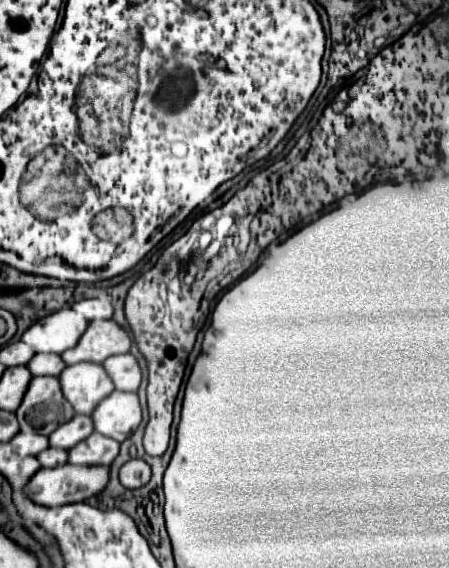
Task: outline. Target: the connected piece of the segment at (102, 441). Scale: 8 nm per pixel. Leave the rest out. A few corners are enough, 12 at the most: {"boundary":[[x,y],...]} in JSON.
{"boundary":[[94,431],[70,449],[74,465],[110,465],[118,441]]}

